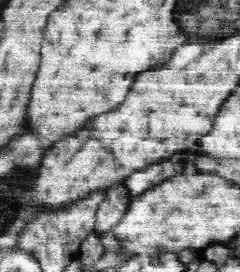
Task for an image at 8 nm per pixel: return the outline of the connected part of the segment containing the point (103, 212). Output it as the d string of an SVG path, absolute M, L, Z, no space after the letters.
M124 181L110 186L105 191L104 200L101 201L96 213L94 232L108 232L124 216L134 197Z

